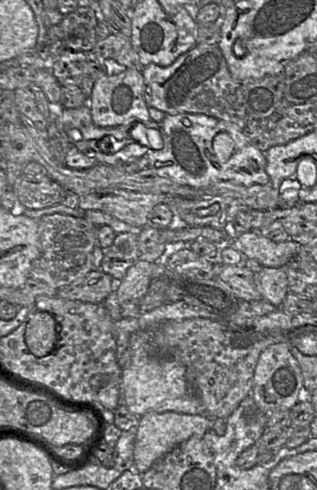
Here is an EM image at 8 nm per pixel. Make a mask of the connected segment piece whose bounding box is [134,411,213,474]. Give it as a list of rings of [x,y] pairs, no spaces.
[[[149,411],[140,417],[136,427],[134,443],[134,469],[140,474],[146,472],[155,462],[180,443],[192,436],[203,437],[211,429],[213,420],[206,414],[182,414],[177,412],[158,413]]]

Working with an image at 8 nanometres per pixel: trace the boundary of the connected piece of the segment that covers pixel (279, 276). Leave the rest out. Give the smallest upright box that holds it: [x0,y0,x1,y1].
[254,267,288,307]

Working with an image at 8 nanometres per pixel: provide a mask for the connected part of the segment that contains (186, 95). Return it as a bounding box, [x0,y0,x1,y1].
[142,44,249,128]

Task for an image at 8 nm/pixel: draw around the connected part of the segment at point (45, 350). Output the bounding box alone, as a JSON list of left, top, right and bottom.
[25,312,57,358]

